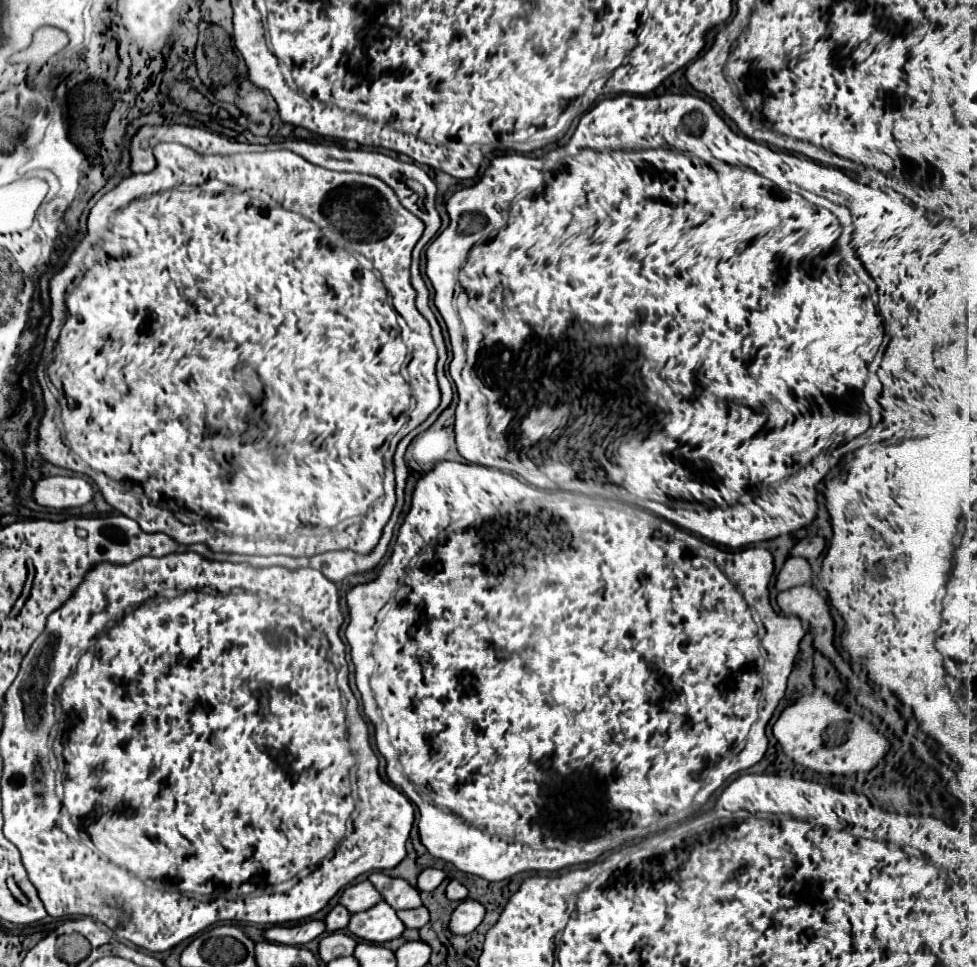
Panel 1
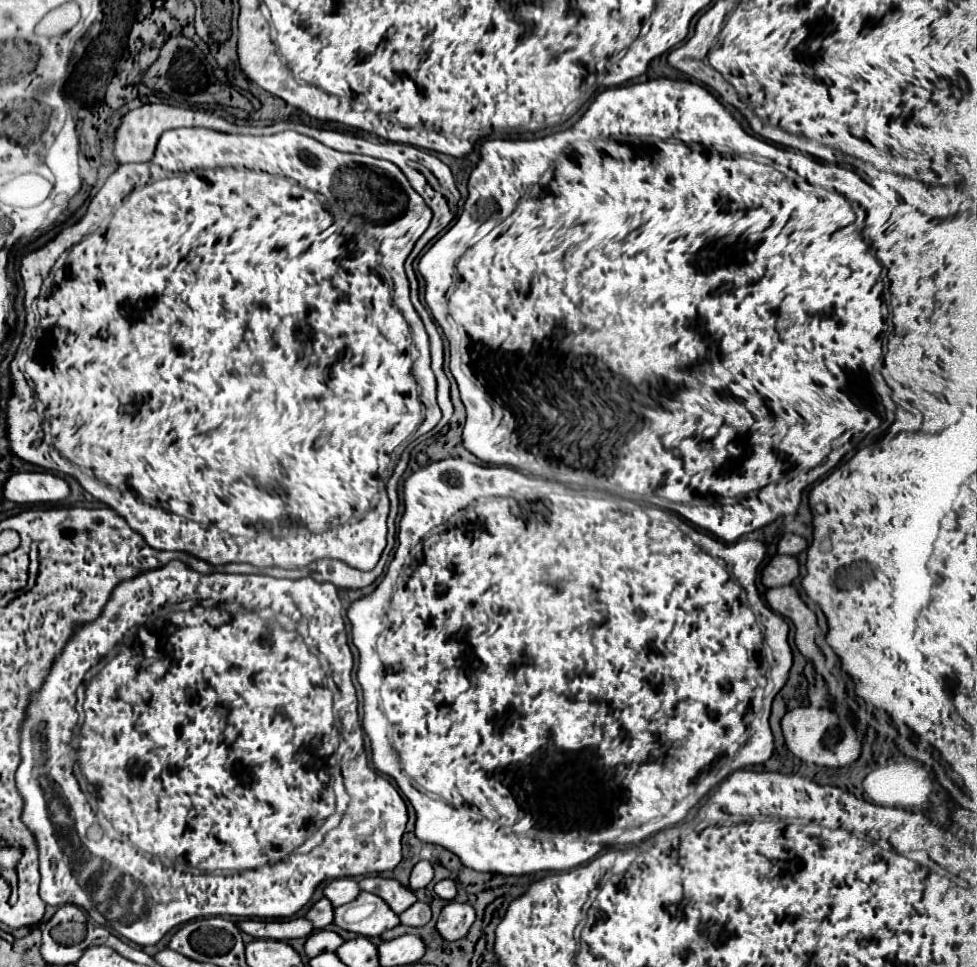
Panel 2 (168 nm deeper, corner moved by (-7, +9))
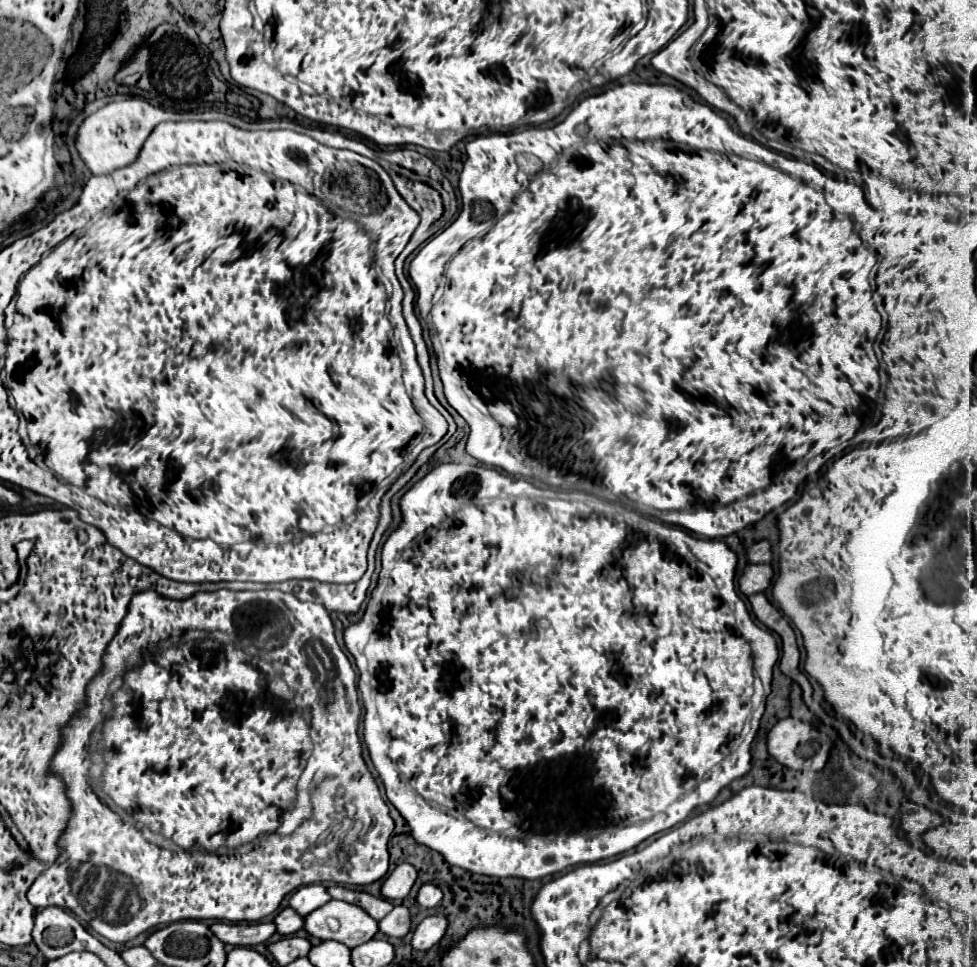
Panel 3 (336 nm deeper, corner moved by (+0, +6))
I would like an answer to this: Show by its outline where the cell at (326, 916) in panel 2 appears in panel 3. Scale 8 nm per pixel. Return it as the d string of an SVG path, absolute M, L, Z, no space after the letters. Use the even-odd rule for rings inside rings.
M284 908L274 920L276 920L278 934L282 936L292 936L304 928L304 916L300 916L294 908Z

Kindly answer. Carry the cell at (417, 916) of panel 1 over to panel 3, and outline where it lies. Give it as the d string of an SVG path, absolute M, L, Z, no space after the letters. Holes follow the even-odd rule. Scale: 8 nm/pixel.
M396 906L386 918L382 918L378 922L380 926L380 932L384 932L386 936L396 936L396 938L402 938L410 932L410 910L406 906Z

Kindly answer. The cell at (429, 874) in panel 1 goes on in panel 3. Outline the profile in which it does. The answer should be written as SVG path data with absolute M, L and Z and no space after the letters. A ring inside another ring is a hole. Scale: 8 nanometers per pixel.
M398 864L394 872L388 876L388 880L382 884L382 896L388 900L400 900L408 896L416 878L418 878L418 872L412 864Z

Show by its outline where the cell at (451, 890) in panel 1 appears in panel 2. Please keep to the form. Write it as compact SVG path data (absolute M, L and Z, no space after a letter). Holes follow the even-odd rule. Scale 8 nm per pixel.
M443 879L443 881L439 881L439 883L435 883L435 887L433 887L433 891L441 897L441 899L447 899L447 901L451 901L455 895L457 895L457 889L455 889L455 883L451 881L451 879Z

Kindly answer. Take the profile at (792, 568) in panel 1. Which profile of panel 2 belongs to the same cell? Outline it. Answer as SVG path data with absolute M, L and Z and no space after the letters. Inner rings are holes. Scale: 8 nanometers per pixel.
M775 555L761 571L761 583L771 589L771 587L781 587L781 585L791 585L795 577L799 575L799 563L791 555Z

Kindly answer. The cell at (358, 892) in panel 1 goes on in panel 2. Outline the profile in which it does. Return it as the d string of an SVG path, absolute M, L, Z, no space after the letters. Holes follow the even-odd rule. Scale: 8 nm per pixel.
M333 879L333 881L327 881L325 887L323 887L323 895L327 899L331 899L333 907L349 903L349 901L353 901L359 895L357 881L353 881L353 879Z

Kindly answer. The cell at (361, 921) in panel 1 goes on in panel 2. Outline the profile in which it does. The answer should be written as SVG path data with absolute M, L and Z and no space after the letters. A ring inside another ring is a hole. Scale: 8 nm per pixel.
M359 893L359 899L335 907L333 925L371 939L399 925L399 917L377 895Z

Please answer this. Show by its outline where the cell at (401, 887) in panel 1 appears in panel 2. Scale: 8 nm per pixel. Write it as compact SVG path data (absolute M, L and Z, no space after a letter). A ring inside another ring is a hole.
M365 877L359 881L359 891L367 891L373 895L379 895L397 915L403 913L407 907L411 907L417 897L411 893L411 889L401 887L393 879L383 879L383 877Z

